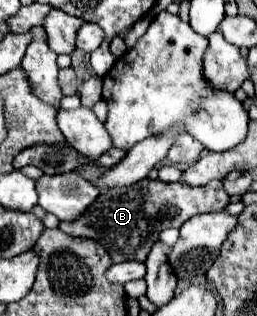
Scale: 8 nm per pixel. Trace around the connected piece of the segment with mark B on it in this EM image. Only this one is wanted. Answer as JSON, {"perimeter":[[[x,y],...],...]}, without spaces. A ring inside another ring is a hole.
{"perimeter":[[[141,179],[137,185],[113,187],[97,197],[97,201],[77,219],[63,221],[59,229],[67,235],[89,237],[99,241],[111,253],[113,263],[145,261],[151,245],[167,227],[181,227],[187,219],[201,213],[223,211],[231,197],[223,189],[223,181],[209,181],[203,187],[189,187],[187,183],[163,183],[159,179]],[[155,231],[155,239],[153,239]]]}

